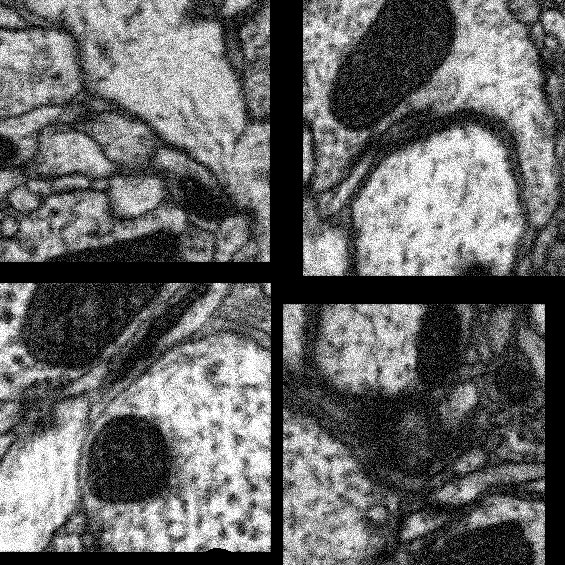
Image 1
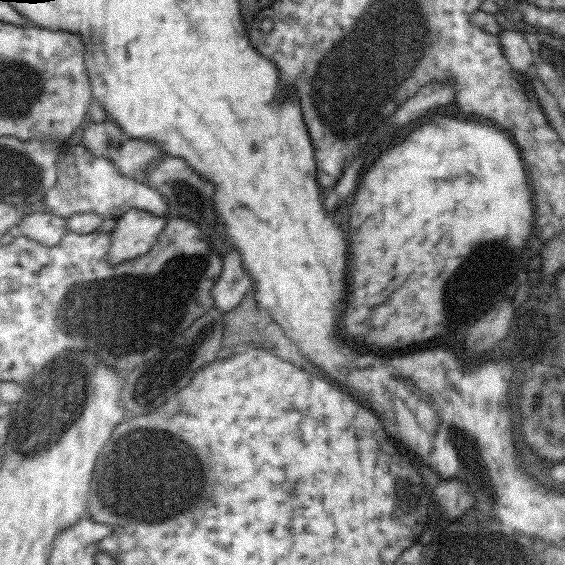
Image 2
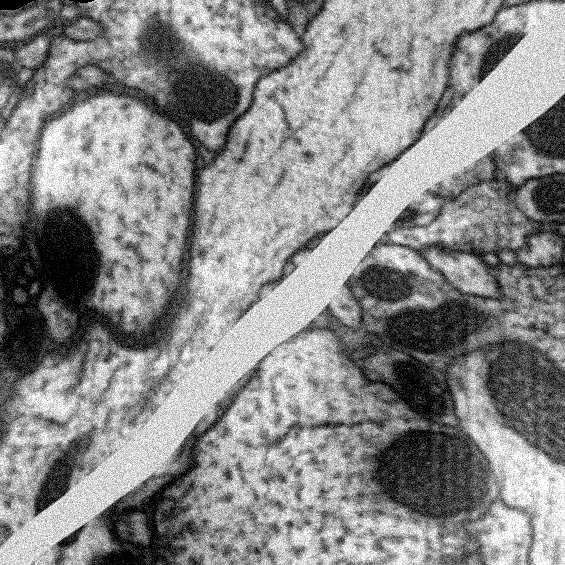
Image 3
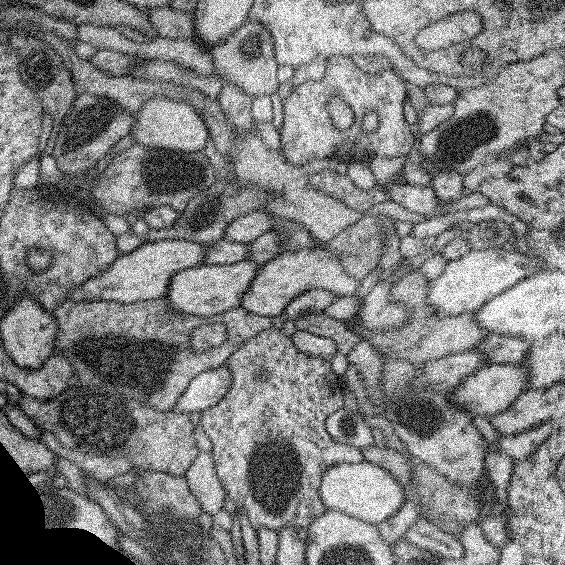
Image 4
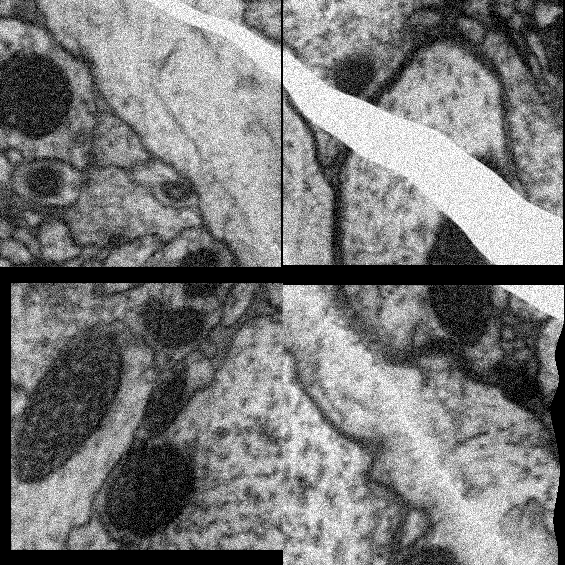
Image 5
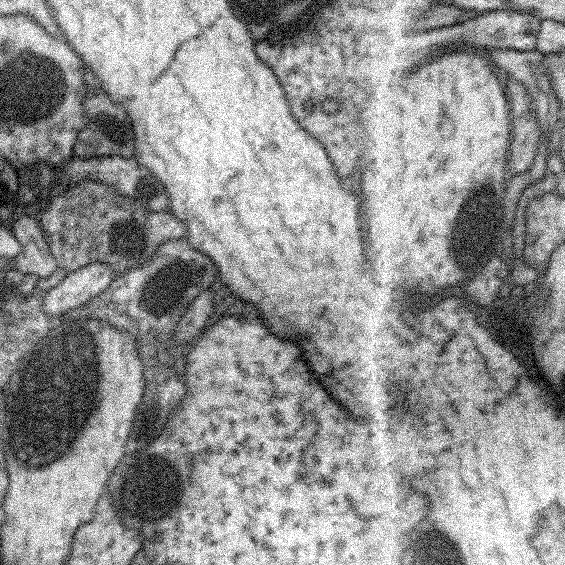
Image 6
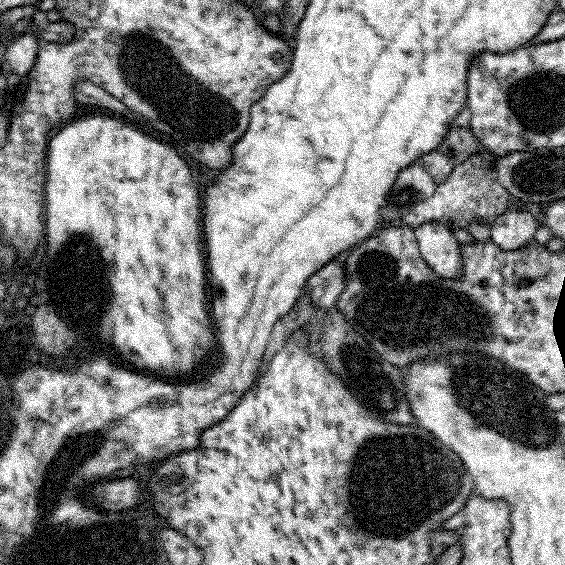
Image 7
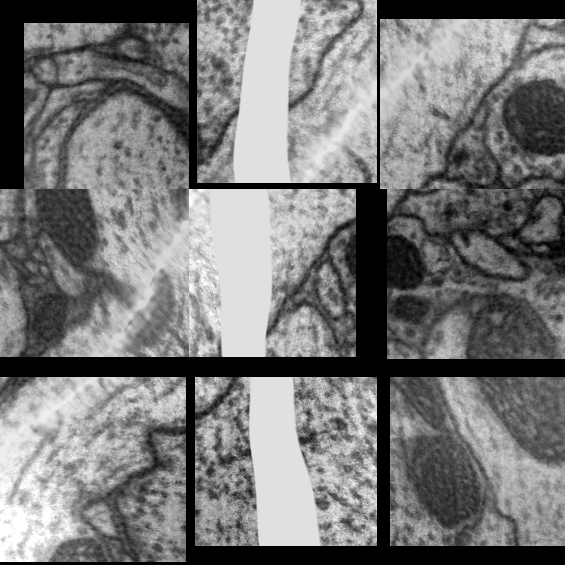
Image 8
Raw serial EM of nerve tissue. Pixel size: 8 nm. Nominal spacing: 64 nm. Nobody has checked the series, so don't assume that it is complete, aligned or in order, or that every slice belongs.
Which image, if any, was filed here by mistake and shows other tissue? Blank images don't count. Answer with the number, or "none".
4

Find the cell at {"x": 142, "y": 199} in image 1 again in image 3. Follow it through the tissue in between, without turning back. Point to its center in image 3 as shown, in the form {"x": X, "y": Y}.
{"x": 466, "y": 272}

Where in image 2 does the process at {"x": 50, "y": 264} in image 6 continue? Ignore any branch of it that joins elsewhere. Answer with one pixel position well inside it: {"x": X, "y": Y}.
{"x": 45, "y": 229}

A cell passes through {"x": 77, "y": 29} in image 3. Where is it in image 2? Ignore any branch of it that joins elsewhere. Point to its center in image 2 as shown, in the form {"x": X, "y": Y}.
{"x": 482, "y": 20}

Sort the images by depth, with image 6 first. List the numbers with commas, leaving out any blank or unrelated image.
6, 8, 5, 3, 7, 2, 1

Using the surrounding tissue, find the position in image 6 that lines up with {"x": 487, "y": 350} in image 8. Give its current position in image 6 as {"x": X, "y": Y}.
{"x": 82, "y": 379}

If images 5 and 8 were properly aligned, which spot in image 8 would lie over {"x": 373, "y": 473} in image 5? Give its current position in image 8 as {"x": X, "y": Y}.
{"x": 155, "y": 460}

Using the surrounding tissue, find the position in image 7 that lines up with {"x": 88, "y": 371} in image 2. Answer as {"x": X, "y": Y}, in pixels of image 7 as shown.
{"x": 464, "y": 381}

